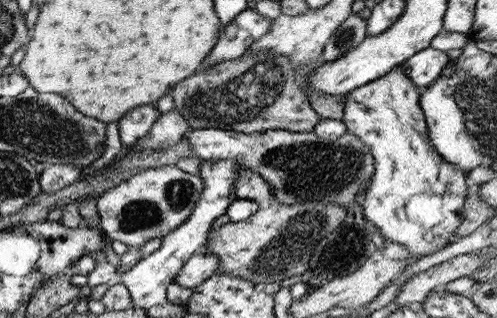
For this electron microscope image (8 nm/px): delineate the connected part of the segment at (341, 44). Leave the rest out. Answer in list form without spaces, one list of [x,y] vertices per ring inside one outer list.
[[[356,16],[345,20],[327,40],[327,44],[323,48],[323,59],[333,61],[337,57],[343,57],[347,51],[353,50],[358,44],[361,44],[365,37],[367,37],[365,20],[356,18]]]

